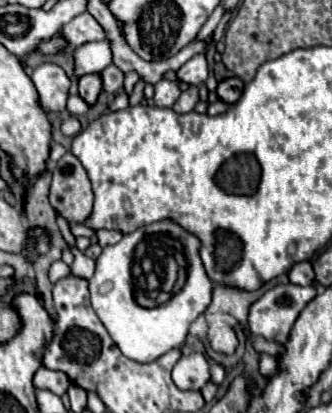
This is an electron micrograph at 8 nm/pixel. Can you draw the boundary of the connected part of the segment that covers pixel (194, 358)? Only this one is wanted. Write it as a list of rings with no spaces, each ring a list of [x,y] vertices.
[[[201,353],[181,357],[171,371],[171,379],[183,391],[199,391],[209,381],[209,363]]]

